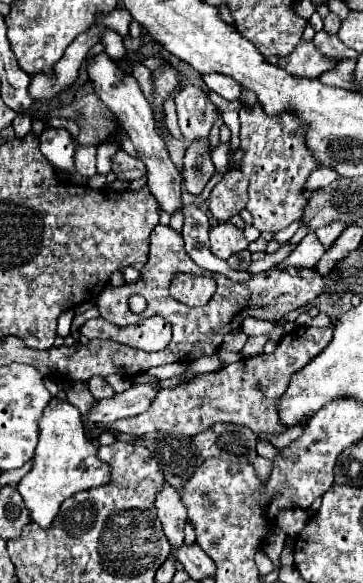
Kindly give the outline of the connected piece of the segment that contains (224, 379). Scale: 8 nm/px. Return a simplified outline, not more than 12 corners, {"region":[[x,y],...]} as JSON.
{"region":[[333,329],[285,333],[245,357],[163,389],[151,409],[97,431],[195,437],[215,423],[261,441],[289,427],[279,401]]}

